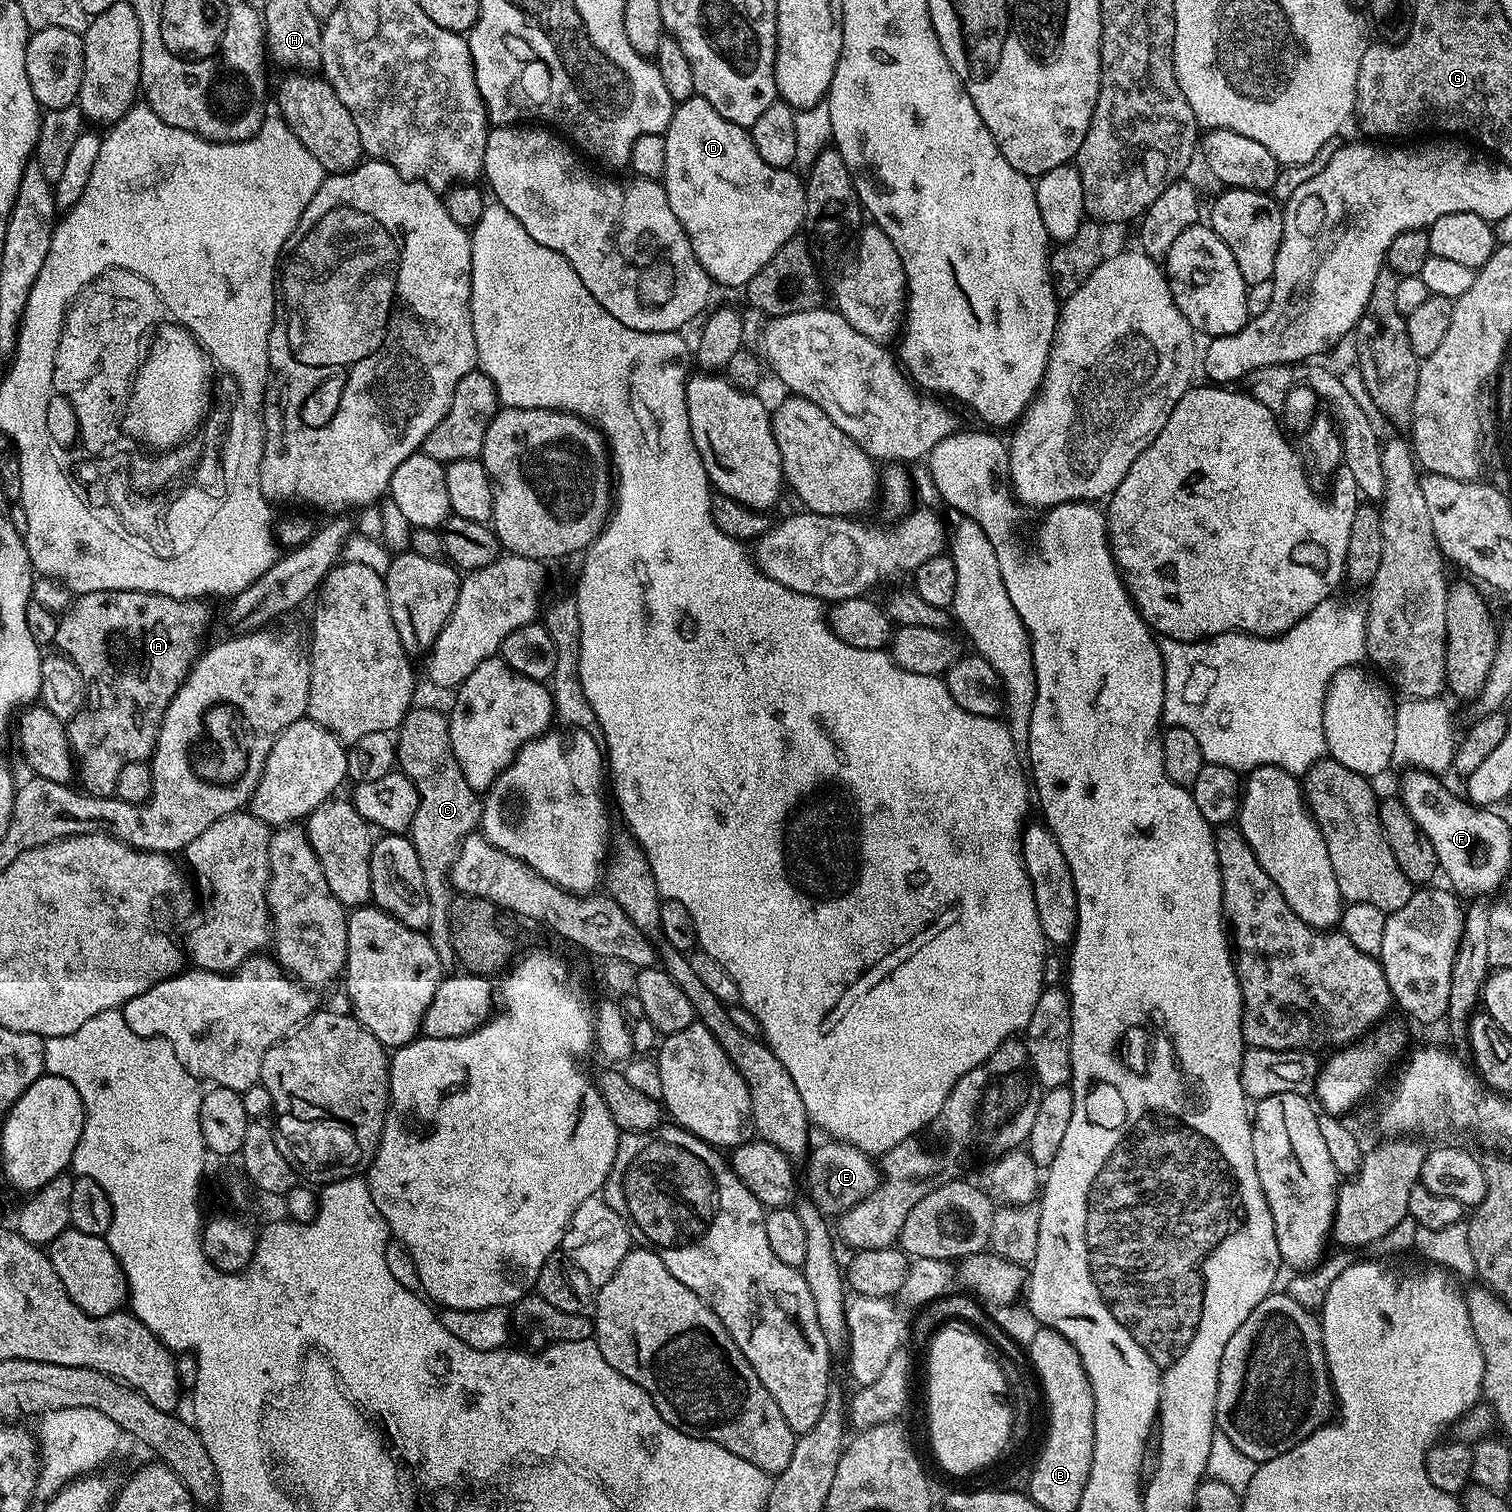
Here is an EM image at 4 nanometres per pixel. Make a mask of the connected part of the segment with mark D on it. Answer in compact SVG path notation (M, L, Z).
M698 95L691 96L689 100L681 100L673 107L668 128L662 135L666 142L666 170L662 183L666 190L666 198L670 202L670 210L674 210L674 218L678 218L678 222L682 222L682 230L686 230L686 238L690 238L690 246L694 250L698 262L702 262L710 279L717 285L725 284L728 288L743 289L750 282L750 278L754 278L754 274L758 274L758 270L762 270L762 266L766 266L766 262L770 262L770 258L774 258L774 254L778 254L778 250L782 250L784 243L801 231L800 223L806 220L804 180L796 177L795 171L787 168L775 168L762 162L762 154L758 154L758 150L754 150L751 131L722 118L722 114L718 114L718 110L714 110L714 106L710 106L710 102L706 102Z

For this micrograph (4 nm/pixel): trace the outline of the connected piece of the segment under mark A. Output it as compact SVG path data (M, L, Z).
M91 592L85 596L77 595L75 600L76 605L65 616L59 617L54 641L55 647L60 647L57 649L69 660L72 660L74 666L78 666L78 670L84 679L86 693L84 708L74 719L67 721L68 741L72 747L75 767L78 769L78 780L84 783L83 791L93 798L108 798L116 791L116 779L118 774L122 774L122 766L139 760L147 761L155 750L162 718L166 714L174 694L178 692L182 682L188 677L188 671L191 670L198 655L198 649L201 647L200 639L203 638L204 631L208 628L208 608L207 603L201 602L199 599L175 600L162 594L148 592Z

